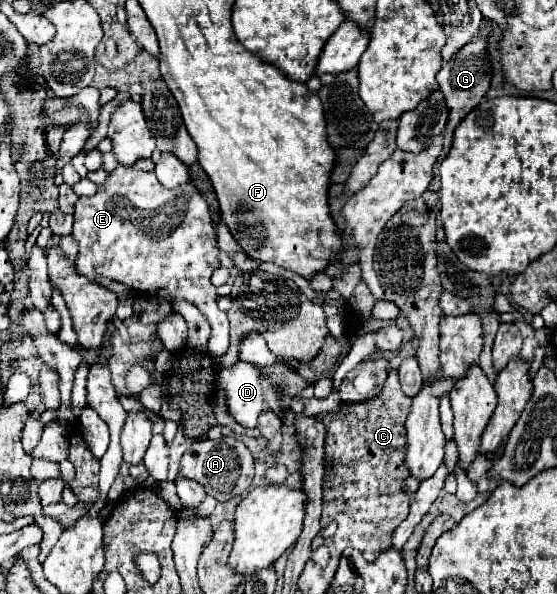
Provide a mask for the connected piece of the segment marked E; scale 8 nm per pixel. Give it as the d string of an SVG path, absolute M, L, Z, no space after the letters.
M117 166L105 184L99 186L97 194L91 198L79 198L75 204L75 224L73 224L73 238L79 244L77 256L77 272L93 280L97 274L123 282L133 292L153 294L167 300L183 298L195 304L201 314L211 324L211 340L209 352L213 356L223 356L229 346L229 320L217 308L215 286L211 284L211 274L219 268L217 248L215 248L215 226L209 216L207 202L197 192L197 188L187 182L179 188L165 188L155 172L139 172L129 166Z

